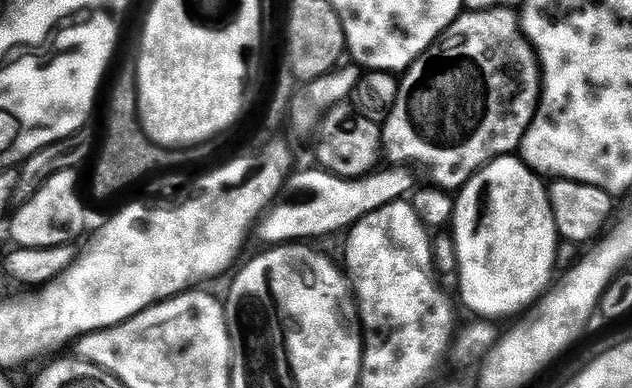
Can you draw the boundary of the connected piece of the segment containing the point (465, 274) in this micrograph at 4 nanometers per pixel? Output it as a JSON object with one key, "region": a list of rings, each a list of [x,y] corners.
{"region":[[[517,155],[491,160],[461,188],[454,200],[453,228],[455,254],[458,256],[456,281],[463,302],[474,311],[471,313],[475,317],[499,318],[518,312],[537,301],[551,285],[560,237],[552,218],[550,194],[543,177],[533,172]]]}

